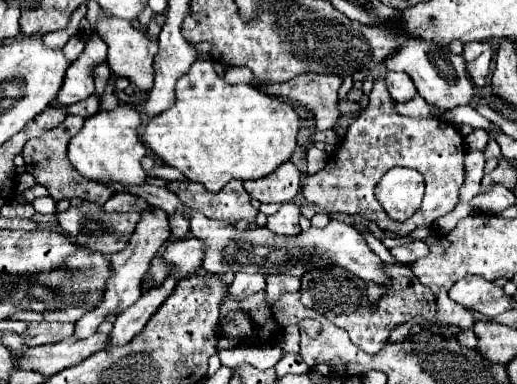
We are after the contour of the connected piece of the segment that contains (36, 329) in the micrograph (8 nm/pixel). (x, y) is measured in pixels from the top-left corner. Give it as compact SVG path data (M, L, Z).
M29 323L27 331L23 333L23 339L29 347L45 345L45 343L57 343L69 335L73 335L75 323Z

